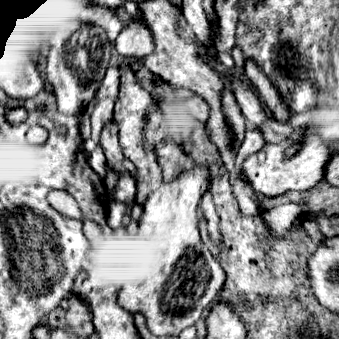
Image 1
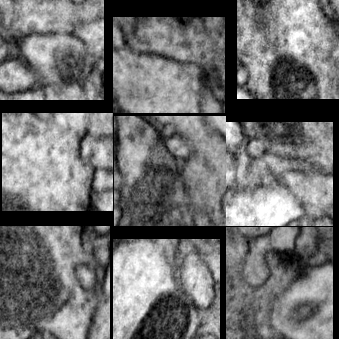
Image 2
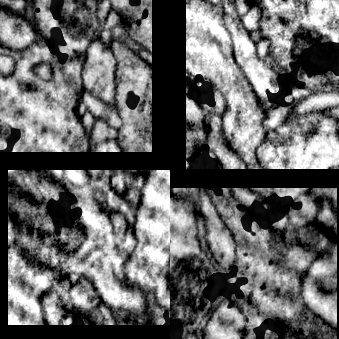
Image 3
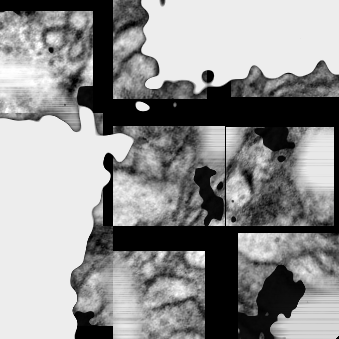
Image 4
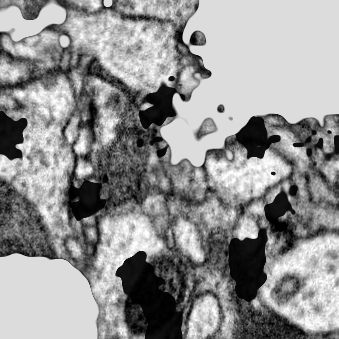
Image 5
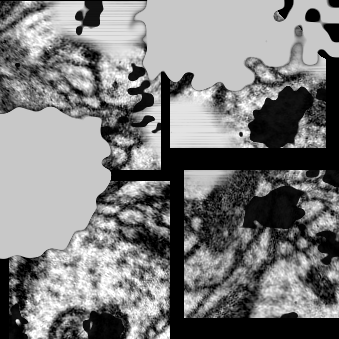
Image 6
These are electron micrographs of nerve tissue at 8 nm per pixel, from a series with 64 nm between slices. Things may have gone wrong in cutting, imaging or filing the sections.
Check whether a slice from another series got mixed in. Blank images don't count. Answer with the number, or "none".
6

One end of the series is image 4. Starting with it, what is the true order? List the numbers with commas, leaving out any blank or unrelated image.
4, 1, 3, 2, 5

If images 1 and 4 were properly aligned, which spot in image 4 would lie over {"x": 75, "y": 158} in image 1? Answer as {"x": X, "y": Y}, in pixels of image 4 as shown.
{"x": 66, "y": 80}

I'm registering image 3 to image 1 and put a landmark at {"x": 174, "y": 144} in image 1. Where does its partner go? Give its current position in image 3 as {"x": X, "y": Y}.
{"x": 197, "y": 135}

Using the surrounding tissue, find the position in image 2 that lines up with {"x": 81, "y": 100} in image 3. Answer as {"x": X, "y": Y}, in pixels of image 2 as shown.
{"x": 84, "y": 144}

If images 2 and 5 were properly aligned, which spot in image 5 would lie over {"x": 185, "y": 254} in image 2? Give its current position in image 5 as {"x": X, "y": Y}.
{"x": 174, "y": 209}

